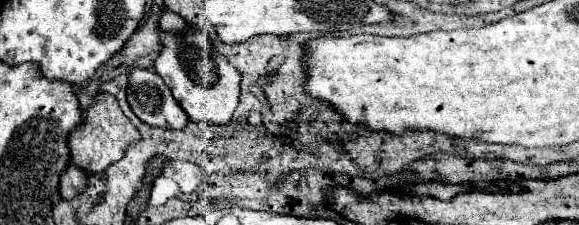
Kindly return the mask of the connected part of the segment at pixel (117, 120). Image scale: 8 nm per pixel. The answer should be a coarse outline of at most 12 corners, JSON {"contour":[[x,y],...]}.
{"contour":[[97,93],[69,135],[87,173],[119,161],[139,141],[117,99]]}

